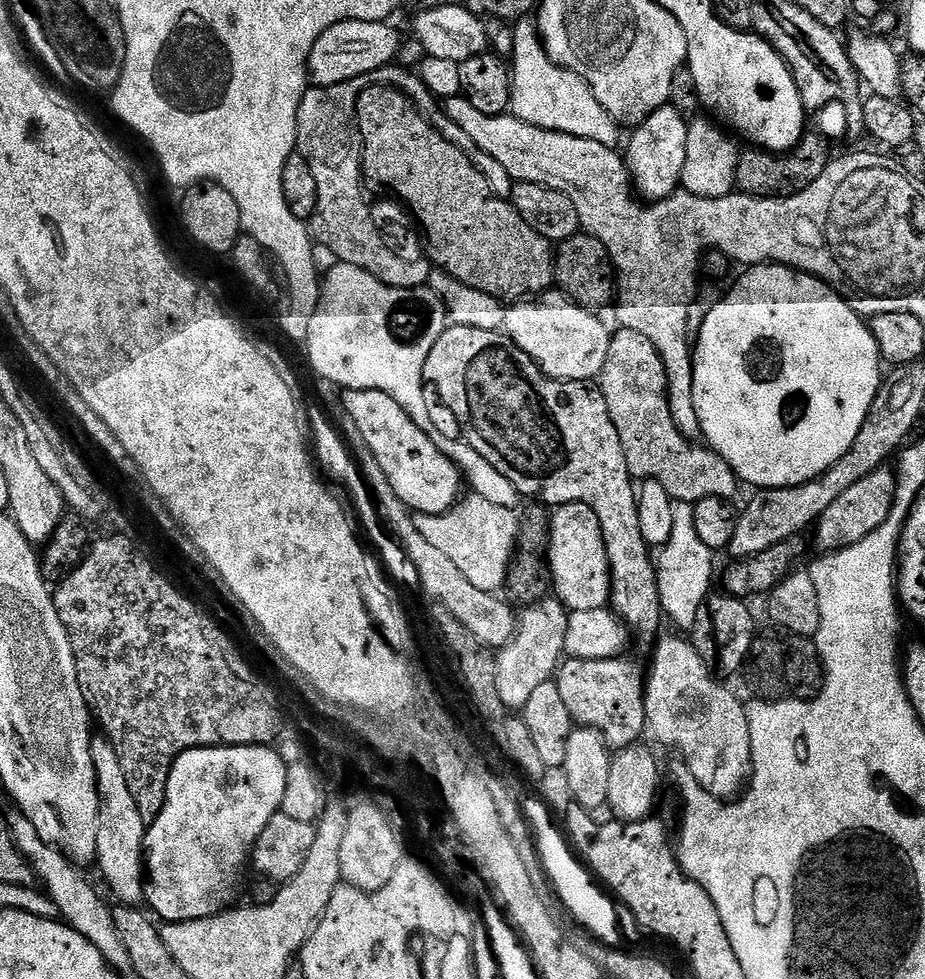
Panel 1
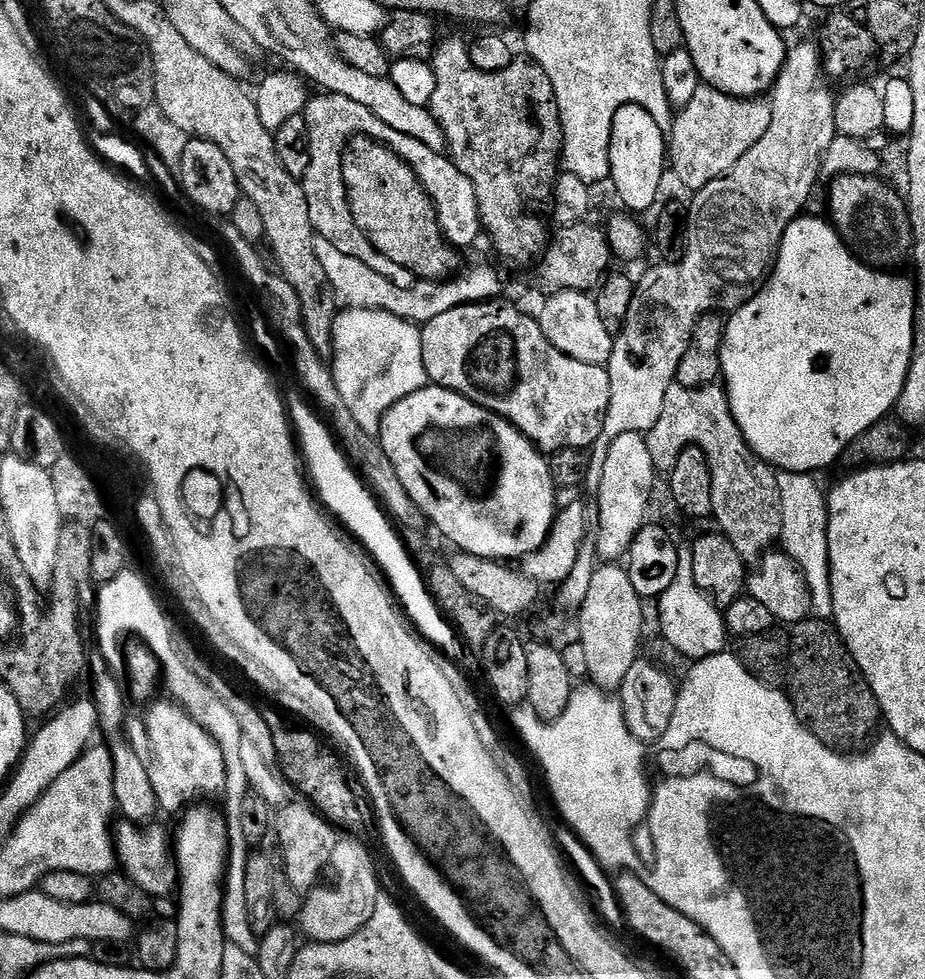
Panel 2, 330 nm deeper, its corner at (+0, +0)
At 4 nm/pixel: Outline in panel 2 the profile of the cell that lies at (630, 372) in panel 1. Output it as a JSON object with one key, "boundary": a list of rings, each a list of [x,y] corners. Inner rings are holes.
{"boundary":[[[673,382],[666,390],[666,402],[662,402],[662,418],[646,433],[646,439],[650,458],[658,470],[671,470],[684,448],[695,446],[702,450],[712,475],[715,527],[745,562],[759,561],[779,541],[782,514],[776,489],[777,473],[744,441],[723,387],[687,388]]]}

